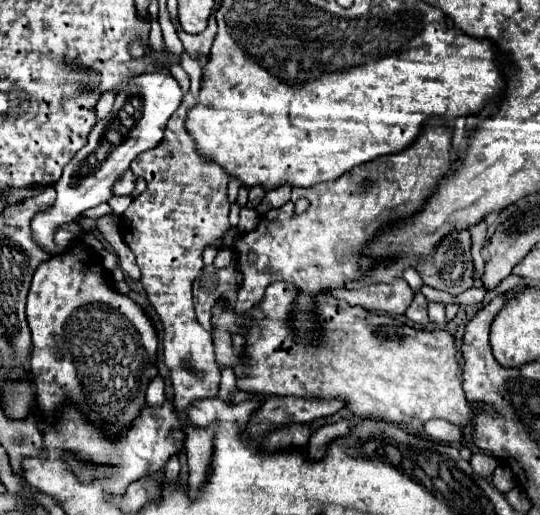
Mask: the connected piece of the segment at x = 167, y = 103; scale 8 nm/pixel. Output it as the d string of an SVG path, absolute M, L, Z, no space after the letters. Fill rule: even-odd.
M163 66L161 70L155 70L155 72L141 74L131 84L119 88L113 110L107 114L107 118L103 118L101 122L97 122L93 126L87 146L83 146L75 154L75 158L65 166L61 180L55 184L57 200L53 202L53 206L49 210L35 214L35 218L31 222L33 240L41 248L55 254L57 248L53 244L53 234L55 234L57 226L79 218L85 210L99 206L113 196L113 184L127 172L127 168L135 160L135 156L149 148L155 148L161 142L165 124L171 118L171 114L179 108L181 98L183 98L181 86L171 76L167 66ZM101 146L109 146L105 156L97 154L97 150Z

